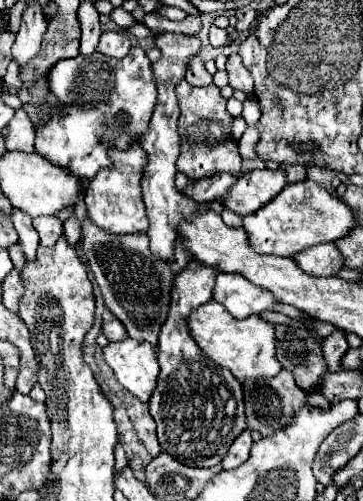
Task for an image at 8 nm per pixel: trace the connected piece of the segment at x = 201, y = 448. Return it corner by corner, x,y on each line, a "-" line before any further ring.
193,259
189,267
175,277
171,311
159,333
161,337
157,345
161,373
149,399
161,449
191,467
213,467
221,463
233,439
237,439
247,427
241,383
227,369
205,357
205,353
195,345
195,341
191,341
191,335
187,333
187,317
191,309
211,299
215,273
215,269
199,265
199,261

